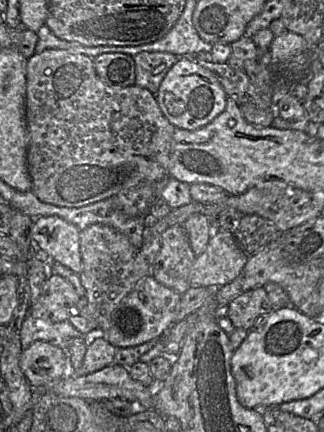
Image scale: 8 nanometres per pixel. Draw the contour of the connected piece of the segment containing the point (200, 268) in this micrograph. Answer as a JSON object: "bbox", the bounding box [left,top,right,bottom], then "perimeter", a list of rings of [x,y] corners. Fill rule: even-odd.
{"bbox":[190,223,248,288],"perimeter":[[[210,223],[210,239],[204,252],[195,257],[190,286],[219,288],[239,275],[248,258],[231,232],[214,230]]]}

